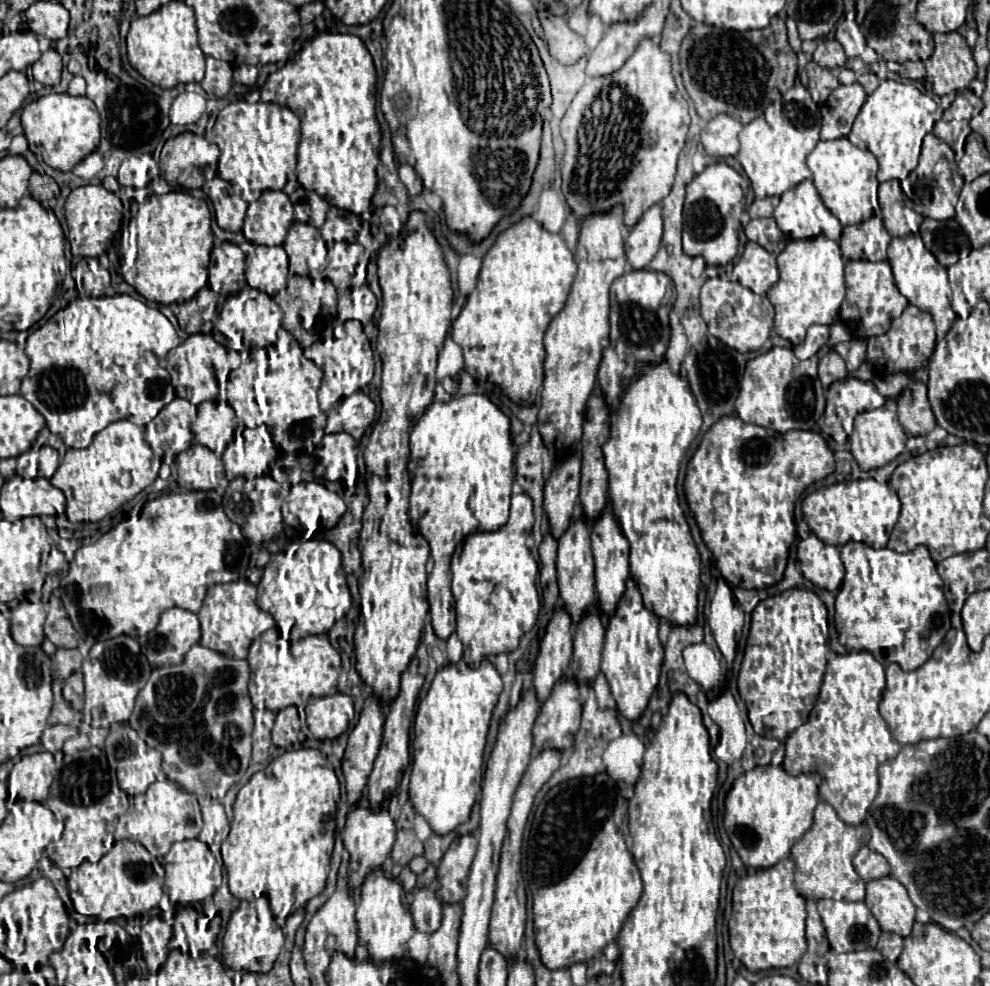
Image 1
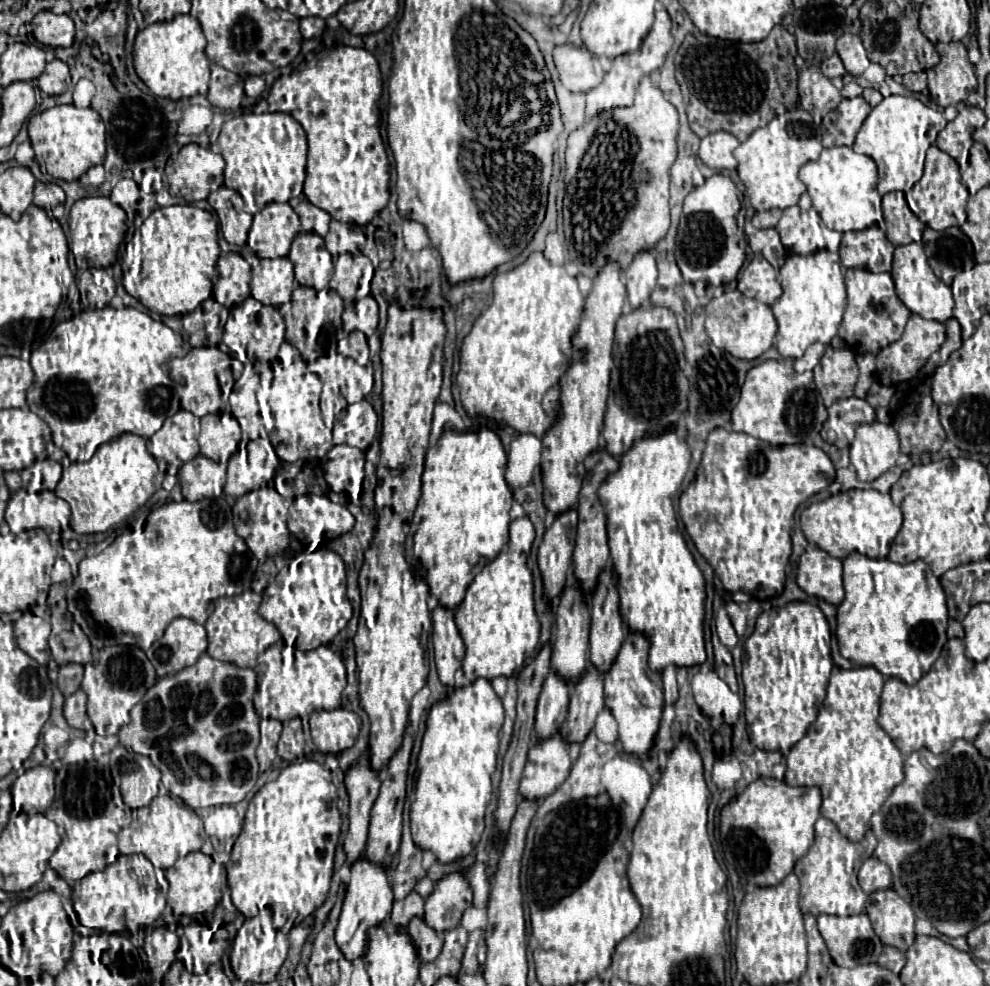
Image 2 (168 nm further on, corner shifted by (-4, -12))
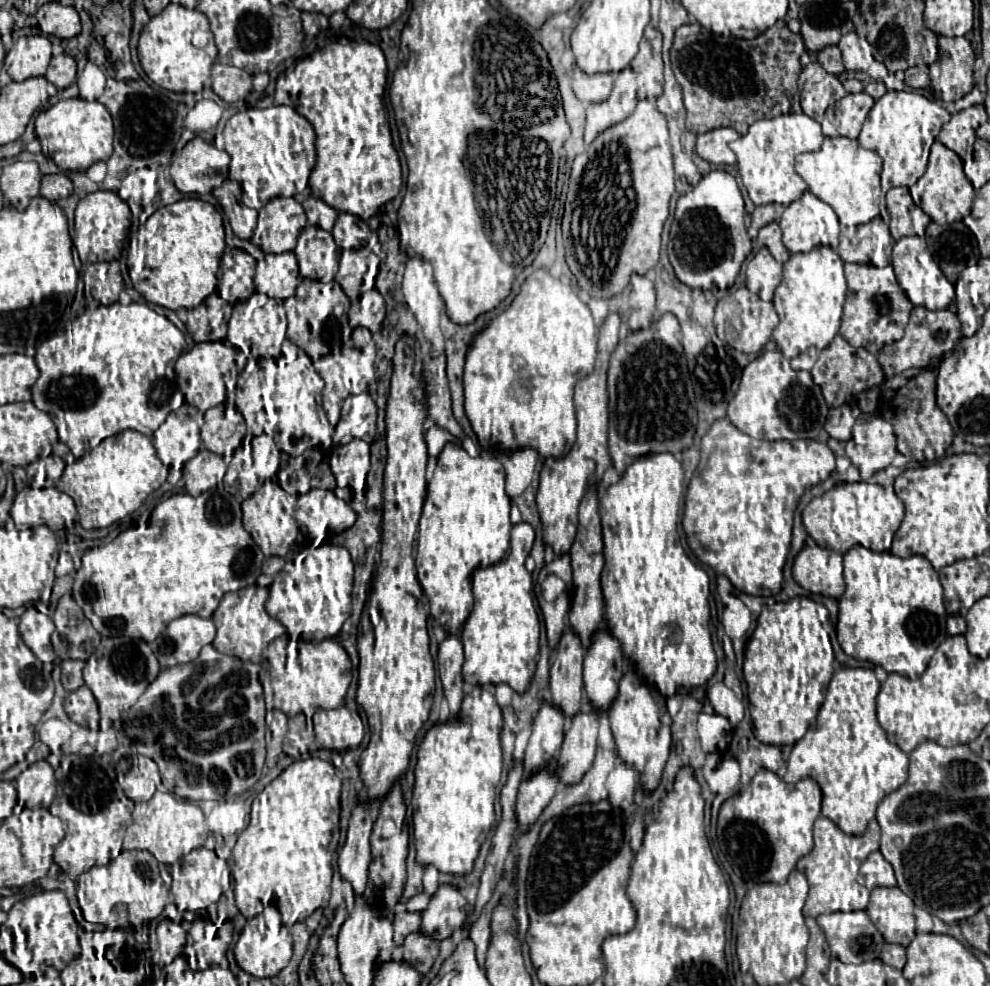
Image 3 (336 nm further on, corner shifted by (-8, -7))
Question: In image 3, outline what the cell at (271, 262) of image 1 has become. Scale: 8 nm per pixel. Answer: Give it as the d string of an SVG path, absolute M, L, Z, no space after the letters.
M294 252L284 254L266 254L264 264L256 268L254 284L256 290L270 298L290 298L296 292L296 286L302 282L298 272L298 262Z

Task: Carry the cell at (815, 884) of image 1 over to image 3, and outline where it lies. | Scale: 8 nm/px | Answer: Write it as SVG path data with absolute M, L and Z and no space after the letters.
M826 816L816 818L814 822L814 848L810 854L798 860L796 868L804 872L810 884L810 892L804 906L804 916L820 916L830 912L854 912L864 910L870 900L870 890L856 882L858 868L868 854L880 848L880 826L876 820L870 822L868 830L862 836L844 834L832 820Z

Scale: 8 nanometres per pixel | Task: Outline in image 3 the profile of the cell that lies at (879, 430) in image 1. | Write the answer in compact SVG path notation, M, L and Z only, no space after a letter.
M860 414L852 428L852 438L846 442L846 456L858 466L862 480L888 468L896 454L892 424L876 414Z

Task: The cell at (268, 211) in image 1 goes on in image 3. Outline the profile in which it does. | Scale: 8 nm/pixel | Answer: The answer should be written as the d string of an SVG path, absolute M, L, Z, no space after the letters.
M274 198L260 210L252 242L264 252L282 254L294 250L304 226L304 208L294 198Z

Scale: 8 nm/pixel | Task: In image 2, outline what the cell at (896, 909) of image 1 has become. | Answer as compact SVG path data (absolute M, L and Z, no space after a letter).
M894 889L870 893L866 913L884 945L906 951L914 943L914 911Z

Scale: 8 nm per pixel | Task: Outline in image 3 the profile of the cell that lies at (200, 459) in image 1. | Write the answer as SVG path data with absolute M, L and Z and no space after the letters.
M202 448L196 458L192 458L184 466L184 482L186 482L186 492L192 496L198 496L206 490L217 488L223 483L226 473L226 463L222 456L212 454L210 450Z

